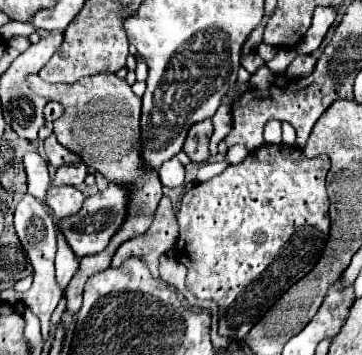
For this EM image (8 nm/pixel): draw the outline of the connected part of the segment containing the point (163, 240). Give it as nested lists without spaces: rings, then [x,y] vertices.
[[[162,197],[154,223],[150,225],[150,229],[138,237],[128,239],[126,243],[122,243],[114,257],[112,257],[112,267],[118,267],[124,259],[128,257],[142,257],[146,259],[150,271],[154,273],[154,277],[158,277],[158,263],[160,257],[170,251],[176,243],[178,237],[178,221],[176,221],[176,211],[172,209],[170,197]]]

